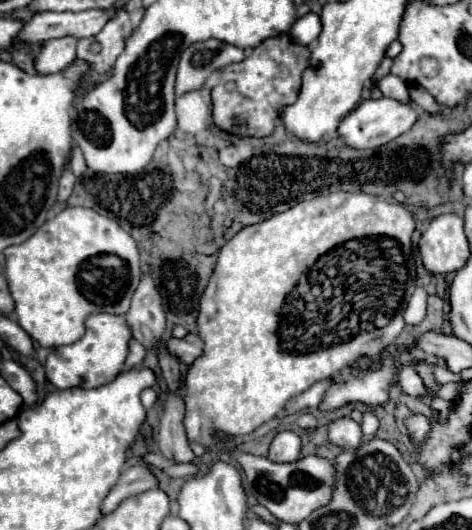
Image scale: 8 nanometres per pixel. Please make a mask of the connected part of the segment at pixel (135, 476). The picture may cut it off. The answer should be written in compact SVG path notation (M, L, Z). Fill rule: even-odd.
M130 466L122 472L118 484L110 490L110 494L106 496L104 504L102 504L102 512L112 512L122 500L136 496L140 492L158 488L158 478L152 470L148 470L146 466Z

